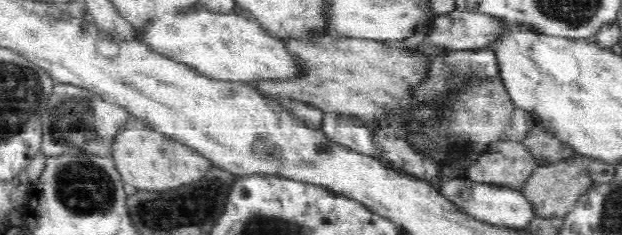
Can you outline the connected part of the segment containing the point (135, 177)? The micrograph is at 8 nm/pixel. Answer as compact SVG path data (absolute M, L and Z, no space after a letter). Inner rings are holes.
M132 118L118 137L113 147L117 172L125 184L135 185L139 189L166 190L195 184L215 167L213 161L196 149L155 131L140 119Z

